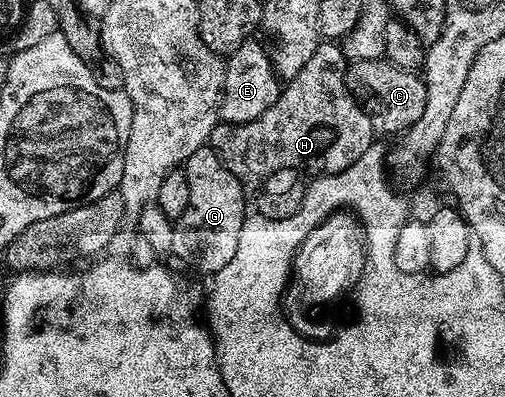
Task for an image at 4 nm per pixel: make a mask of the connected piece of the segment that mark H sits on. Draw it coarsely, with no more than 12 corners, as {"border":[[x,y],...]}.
{"border":[[330,39],[264,115],[209,148],[280,219],[352,167],[375,122]]}

